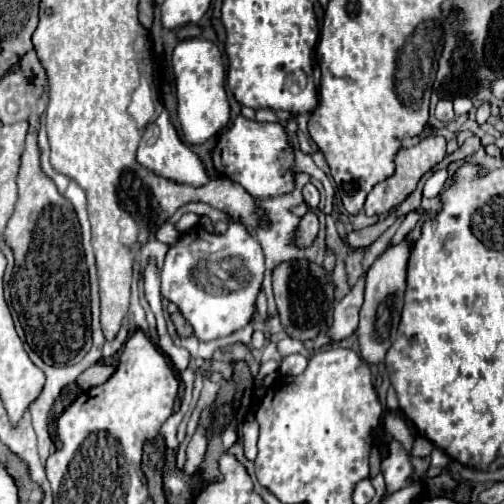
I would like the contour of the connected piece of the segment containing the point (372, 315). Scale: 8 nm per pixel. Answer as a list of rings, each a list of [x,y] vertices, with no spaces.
[[[403,240],[401,244],[387,248],[369,268],[367,272],[367,286],[365,286],[365,304],[361,308],[361,320],[357,328],[357,338],[361,346],[361,358],[367,364],[379,364],[385,360],[387,350],[395,342],[397,324],[403,310],[403,294],[405,294],[405,274],[407,274],[407,260],[409,260],[411,242]]]

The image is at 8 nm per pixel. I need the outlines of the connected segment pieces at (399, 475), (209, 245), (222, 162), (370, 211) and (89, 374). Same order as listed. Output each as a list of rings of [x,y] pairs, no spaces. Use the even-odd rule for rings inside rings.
[[[397,440],[389,442],[389,456],[381,464],[381,472],[387,482],[387,492],[395,492],[407,484],[411,484],[413,466],[409,462],[409,454]]]
[[[229,222],[227,232],[213,236],[197,236],[197,228],[193,228],[181,234],[165,256],[161,296],[177,304],[201,342],[209,342],[225,338],[249,324],[263,272],[261,244],[241,222]]]
[[[237,116],[233,126],[219,136],[213,162],[219,174],[241,184],[249,194],[263,194],[263,198],[271,198],[293,190],[293,152],[287,144],[285,128],[281,124],[261,124]]]
[[[437,134],[423,138],[423,140],[417,142],[415,146],[401,148],[401,150],[397,152],[397,156],[395,156],[395,172],[393,172],[393,176],[389,176],[387,180],[375,184],[375,188],[369,192],[369,196],[367,196],[367,200],[365,200],[365,206],[363,206],[365,214],[367,214],[367,216],[387,214],[389,210],[397,208],[397,206],[415,190],[419,178],[421,178],[425,172],[429,172],[435,164],[439,164],[443,158],[445,158],[445,138],[443,138],[443,136],[437,136]]]
[[[95,364],[95,366],[87,368],[87,370],[79,376],[77,384],[79,384],[81,390],[89,390],[89,388],[93,388],[93,386],[105,384],[105,382],[111,378],[111,374],[113,374],[113,368],[111,368],[111,366]]]

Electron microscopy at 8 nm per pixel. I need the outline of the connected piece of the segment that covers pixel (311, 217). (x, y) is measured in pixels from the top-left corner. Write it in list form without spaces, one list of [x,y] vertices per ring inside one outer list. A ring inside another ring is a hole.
[[[310,210],[301,218],[299,230],[293,234],[293,244],[297,248],[309,248],[319,231],[319,219],[313,210]]]

